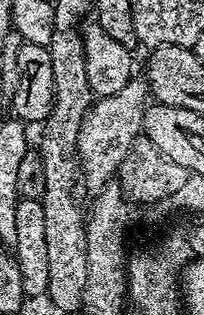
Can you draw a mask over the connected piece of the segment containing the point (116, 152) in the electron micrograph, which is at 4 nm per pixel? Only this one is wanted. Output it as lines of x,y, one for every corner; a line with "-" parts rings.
133,77
118,93
101,95
93,102
86,113
78,133
78,167
88,174
88,183
92,189
99,189
105,182
117,174
135,139
141,138
144,125
144,108
149,106
150,92
143,78

